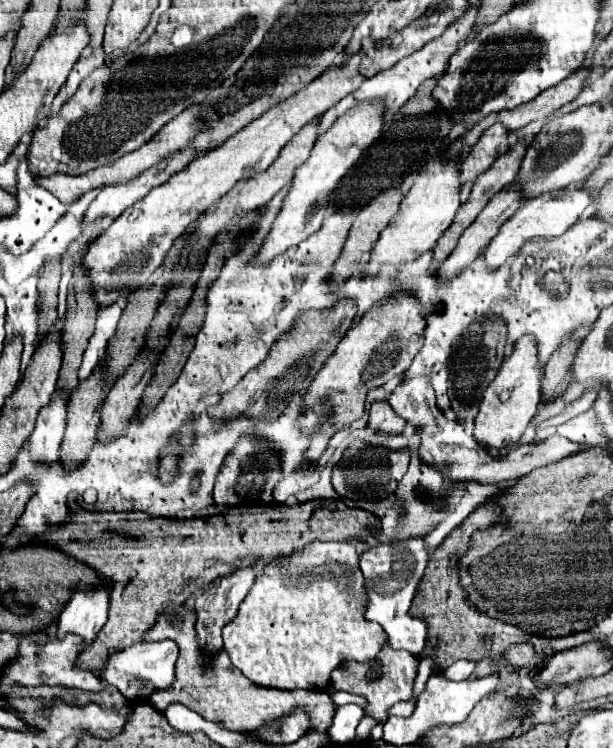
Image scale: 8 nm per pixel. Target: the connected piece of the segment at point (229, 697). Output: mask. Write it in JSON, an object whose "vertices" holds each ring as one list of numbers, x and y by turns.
{"vertices":[[194,610,184,614,184,620,170,624,166,620,166,614,158,616,158,622,154,628,146,634,146,642,154,640,166,640,172,638,180,646,180,656,178,656,178,666,176,666,176,682,170,690,158,690,158,694,150,696,150,702,154,708,160,712,166,710,168,704,180,702,200,714,204,720,216,722,220,728,232,730,232,732,256,732,262,726,268,726,270,722,278,722,286,716,290,716,294,710,304,710,310,718,310,730,308,732,326,732,330,728,332,716,334,716,334,702,326,692,312,692,312,690,274,690,274,688,262,688,254,686,244,674,238,674,234,666,230,666,230,660,226,658,226,652,220,652,212,658,210,666,210,678,200,680,200,666,196,664,198,660,198,642,194,634]]}

